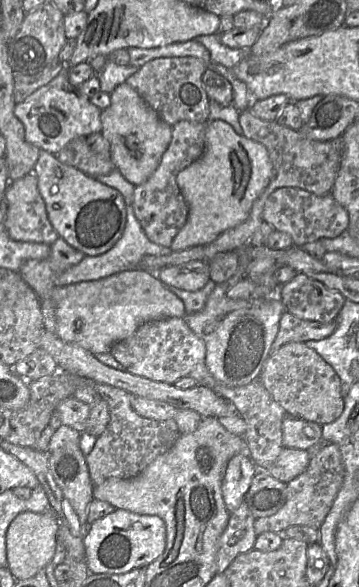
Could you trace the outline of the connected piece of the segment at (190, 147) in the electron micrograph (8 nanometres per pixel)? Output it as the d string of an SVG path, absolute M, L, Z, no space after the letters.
M182 120L174 124L170 144L162 155L159 166L145 183L135 186L133 211L146 236L153 243L170 247L187 221L188 204L177 185L176 177L204 153L205 130L206 123Z

